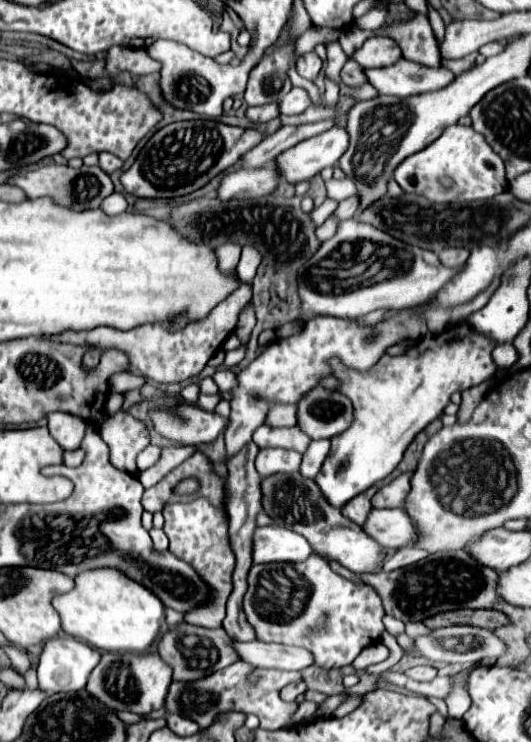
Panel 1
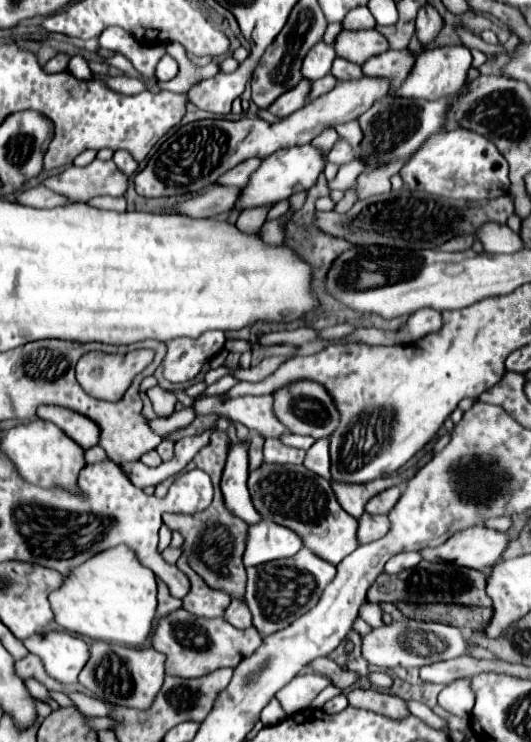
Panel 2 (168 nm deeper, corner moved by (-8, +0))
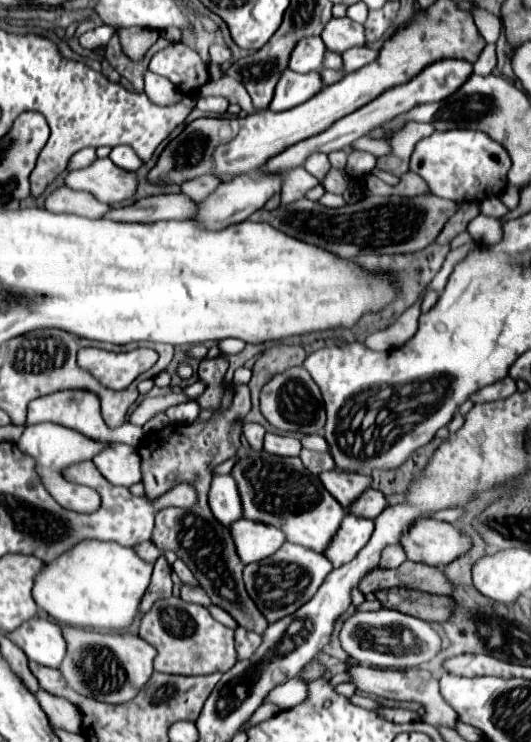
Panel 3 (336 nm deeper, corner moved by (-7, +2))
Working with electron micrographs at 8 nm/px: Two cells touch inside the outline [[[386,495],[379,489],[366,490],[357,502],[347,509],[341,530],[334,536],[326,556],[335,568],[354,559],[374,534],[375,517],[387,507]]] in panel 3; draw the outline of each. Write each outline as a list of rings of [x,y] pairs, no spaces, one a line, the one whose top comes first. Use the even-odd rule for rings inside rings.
[[[371,488],[366,490],[365,494],[360,495],[357,502],[353,503],[353,506],[347,509],[347,512],[375,520],[375,517],[387,507],[388,503],[386,500],[386,495],[383,491]]]
[[[347,512],[342,520],[341,530],[334,536],[329,550],[323,555],[335,568],[348,563],[370,541],[374,528],[374,520]]]

